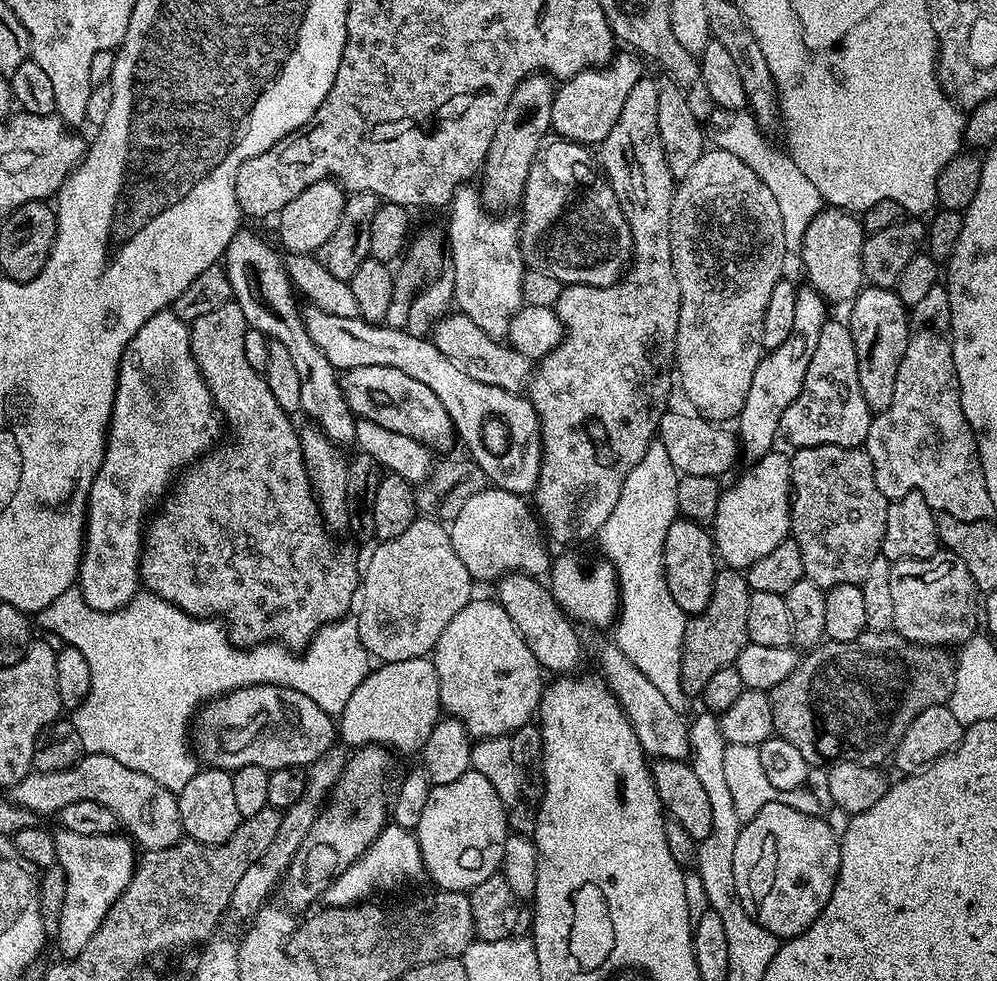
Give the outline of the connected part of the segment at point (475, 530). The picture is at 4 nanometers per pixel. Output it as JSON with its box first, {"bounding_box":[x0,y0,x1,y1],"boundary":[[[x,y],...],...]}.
{"bounding_box":[449,486,551,582],"boundary":[[[489,486],[459,508],[449,525],[454,552],[466,566],[473,581],[488,582],[510,572],[524,572],[537,578],[551,571],[549,541],[531,503],[516,492]]]}

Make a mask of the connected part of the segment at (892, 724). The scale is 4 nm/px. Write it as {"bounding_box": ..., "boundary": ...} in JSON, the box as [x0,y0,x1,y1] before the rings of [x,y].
{"bounding_box":[771,630,956,766],"boundary":[[[866,630],[862,634],[858,634],[858,638],[854,638],[850,642],[834,642],[825,639],[816,645],[807,653],[808,656],[799,661],[796,669],[788,675],[786,680],[778,682],[778,686],[774,686],[771,690],[772,697],[772,730],[777,737],[789,740],[794,748],[802,754],[809,766],[831,766],[838,760],[849,760],[850,762],[858,762],[859,764],[870,764],[873,766],[883,765],[883,760],[893,755],[898,746],[898,742],[902,738],[902,734],[906,734],[906,726],[910,726],[910,722],[914,722],[914,718],[918,718],[918,714],[922,714],[922,710],[930,710],[930,706],[938,706],[939,704],[947,704],[950,694],[954,690],[954,674],[956,673],[956,662],[953,653],[944,648],[931,648],[928,644],[911,644],[909,640],[904,640],[895,630],[886,632],[874,632]]]}

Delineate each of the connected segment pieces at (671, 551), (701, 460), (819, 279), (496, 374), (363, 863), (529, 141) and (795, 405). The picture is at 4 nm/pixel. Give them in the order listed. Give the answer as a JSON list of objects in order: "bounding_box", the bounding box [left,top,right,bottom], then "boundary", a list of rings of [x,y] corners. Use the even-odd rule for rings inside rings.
[{"bounding_box":[664,518,718,614],"boundary":[[[677,518],[670,530],[666,530],[664,543],[664,577],[670,590],[670,598],[674,598],[674,602],[678,602],[678,606],[686,614],[706,610],[710,594],[714,590],[717,571],[718,557],[711,531],[705,525],[696,524],[692,520]]]},{"bounding_box":[658,410,742,478],"boundary":[[[669,410],[662,414],[658,438],[662,446],[666,446],[666,454],[670,454],[670,462],[674,462],[677,473],[689,476],[690,474],[706,474],[724,478],[742,456],[742,445],[737,433],[731,427],[717,426],[699,414],[675,412]]]},{"bounding_box":[798,207,866,301],"boundary":[[[825,207],[806,228],[805,237],[801,240],[798,257],[804,263],[804,272],[808,275],[807,283],[825,301],[855,300],[865,283],[860,251],[864,245],[866,233],[861,221],[843,208]]]},{"bounding_box":[432,312,534,394],"boundary":[[[450,312],[437,321],[433,325],[432,341],[442,354],[459,365],[470,378],[486,385],[500,386],[518,394],[527,387],[534,371],[534,362],[528,356],[485,334],[473,319],[461,312]]]},{"bounding_box":[323,822,424,907],"boundary":[[[394,822],[389,823],[378,834],[378,838],[369,846],[359,858],[353,862],[324,892],[323,903],[327,907],[350,907],[372,898],[375,892],[388,892],[407,880],[423,877],[424,859],[416,841],[415,831],[400,828]]]},{"bounding_box":[478,72,556,214],"boundary":[[[534,72],[518,82],[514,94],[510,94],[510,102],[506,102],[506,110],[496,123],[494,138],[482,165],[484,186],[480,186],[478,191],[489,212],[500,214],[505,211],[504,205],[521,203],[530,166],[552,132],[552,107],[556,90],[553,77]]]},{"bounding_box":[780,318,873,449],"boundary":[[[830,318],[818,334],[818,346],[814,358],[810,358],[810,370],[806,370],[806,382],[802,394],[786,406],[786,414],[780,419],[783,439],[792,443],[793,449],[810,446],[842,446],[859,448],[870,430],[873,411],[866,398],[862,398],[862,382],[858,382],[858,354],[854,350],[851,327],[836,318]]]}]

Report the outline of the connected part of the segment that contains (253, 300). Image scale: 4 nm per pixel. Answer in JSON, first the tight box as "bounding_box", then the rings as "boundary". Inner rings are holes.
{"bounding_box":[222,230,357,446],"boundary":[[[242,230],[230,242],[230,246],[224,252],[222,263],[226,274],[230,278],[232,300],[242,310],[248,327],[258,330],[264,336],[267,336],[269,340],[282,342],[282,346],[286,346],[286,351],[290,354],[291,360],[294,361],[294,366],[298,370],[298,378],[302,385],[300,412],[303,415],[308,415],[307,419],[311,423],[317,424],[326,434],[326,438],[330,438],[334,443],[341,446],[347,446],[347,444],[349,446],[355,445],[357,417],[353,416],[350,406],[344,397],[341,373],[332,365],[330,358],[326,358],[326,354],[322,354],[322,350],[318,350],[318,346],[310,338],[310,334],[304,325],[304,314],[301,305],[296,305],[298,296],[284,266],[281,253],[276,253],[258,233]]]}

